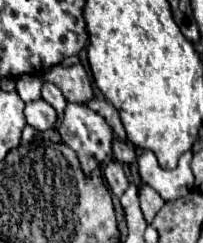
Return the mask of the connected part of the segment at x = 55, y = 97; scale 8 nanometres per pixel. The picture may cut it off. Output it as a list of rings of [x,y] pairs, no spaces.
[[[44,83],[44,87],[42,87],[42,99],[46,103],[50,103],[58,113],[62,113],[64,107],[66,107],[66,99],[64,99],[62,91],[54,83]]]

